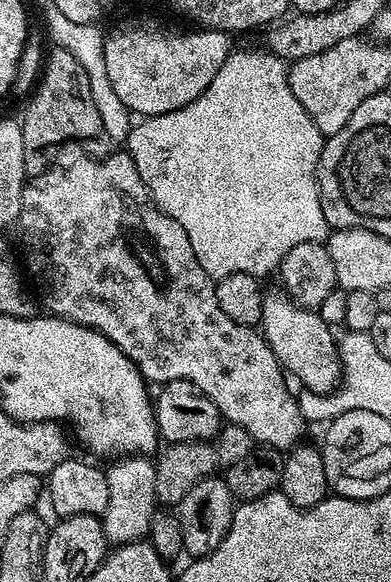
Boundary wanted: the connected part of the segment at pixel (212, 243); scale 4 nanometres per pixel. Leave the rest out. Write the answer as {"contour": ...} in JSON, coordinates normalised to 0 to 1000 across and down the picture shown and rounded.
{"contour":[[[598,86],[512,168],[460,189],[355,204],[317,254],[396,351],[471,388],[481,416],[535,474],[621,467],[660,478],[678,467],[698,469],[752,423],[831,414],[847,397],[818,354],[808,301],[826,246],[824,225],[747,162],[734,105],[678,86]]]}

